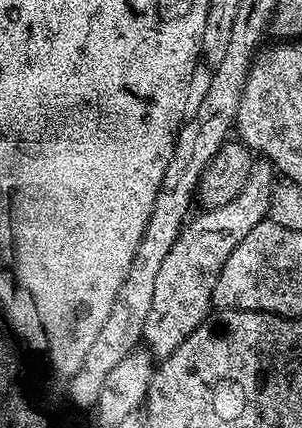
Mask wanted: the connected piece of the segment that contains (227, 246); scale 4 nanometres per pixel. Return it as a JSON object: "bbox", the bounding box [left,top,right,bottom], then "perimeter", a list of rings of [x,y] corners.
{"bbox":[142,157,276,359],"perimeter":[[[263,157],[255,158],[252,171],[248,175],[248,183],[244,183],[244,191],[232,199],[232,203],[224,203],[224,207],[216,207],[191,216],[182,226],[176,243],[168,251],[164,264],[156,275],[156,287],[152,294],[152,307],[148,310],[148,319],[144,322],[142,339],[145,348],[161,359],[172,355],[200,323],[211,316],[214,300],[212,291],[216,287],[216,279],[220,279],[220,271],[224,271],[224,263],[228,263],[228,255],[236,251],[236,243],[256,227],[256,223],[267,220],[269,200],[272,199],[276,184],[276,170],[273,163]]]}

